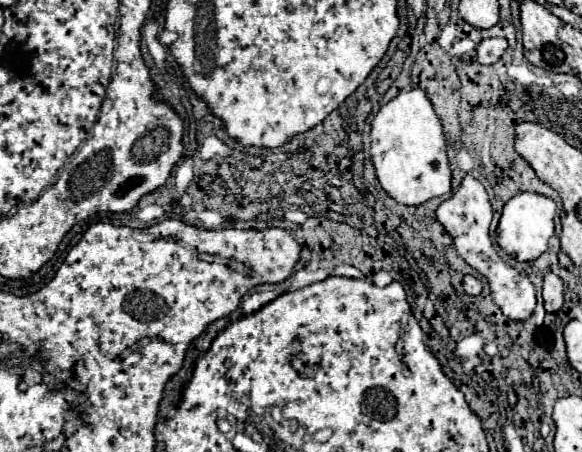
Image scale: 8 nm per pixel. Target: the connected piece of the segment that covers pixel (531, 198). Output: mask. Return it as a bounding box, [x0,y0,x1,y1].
[498,192,556,262]

